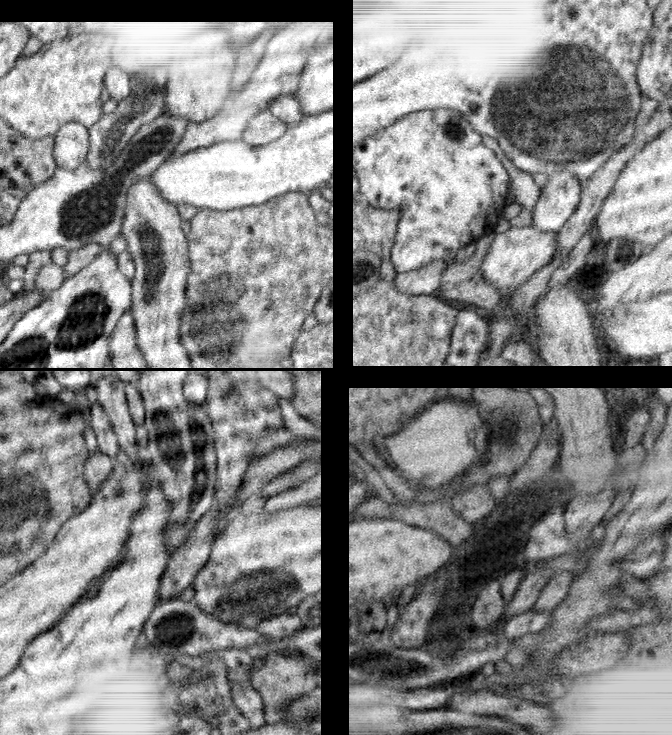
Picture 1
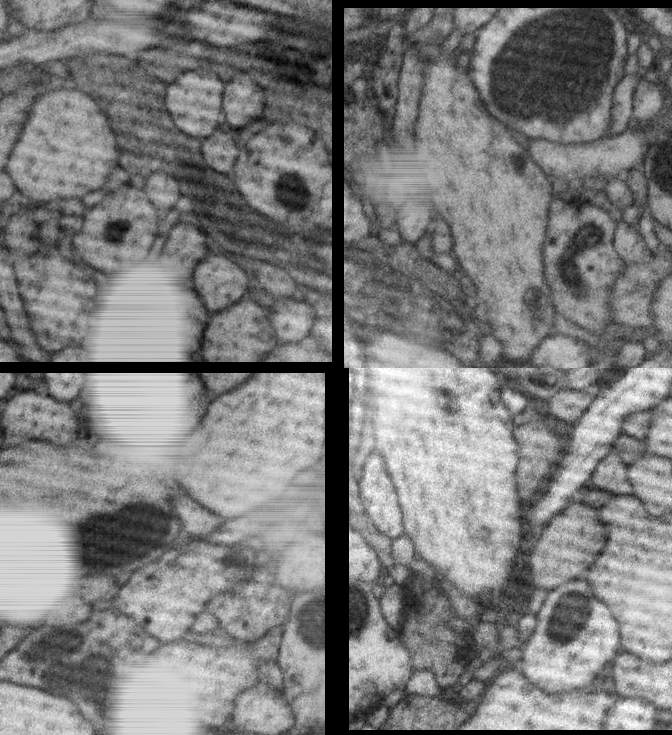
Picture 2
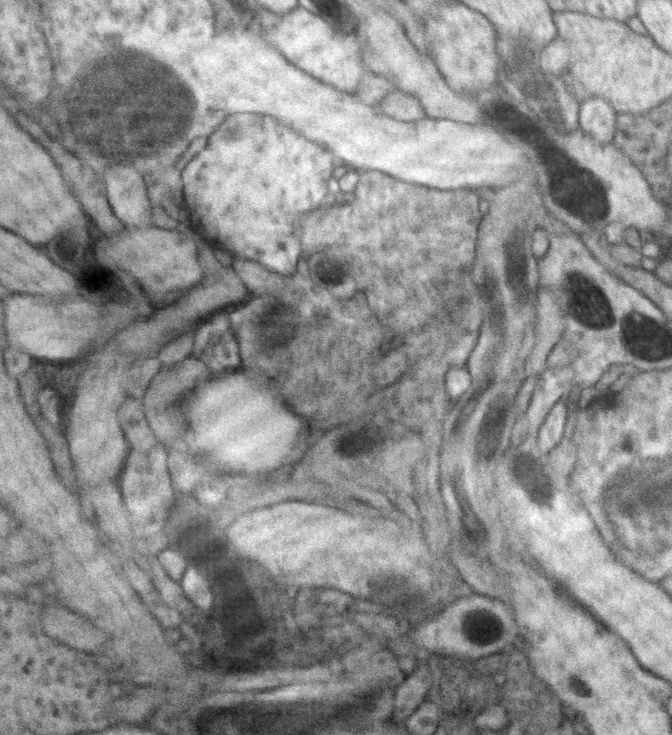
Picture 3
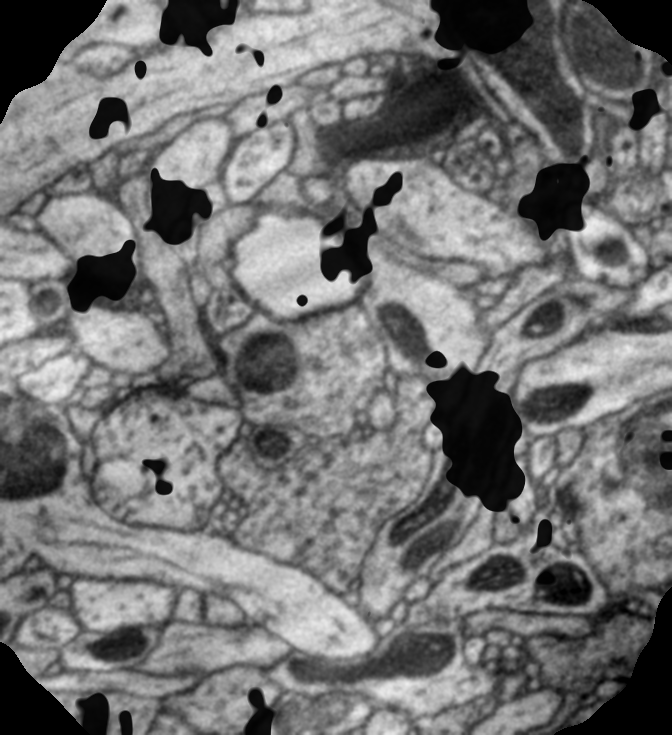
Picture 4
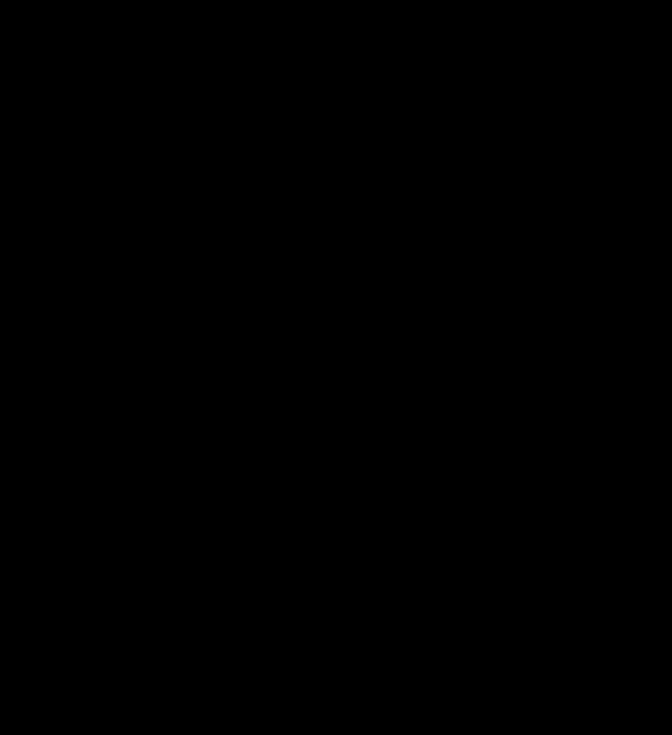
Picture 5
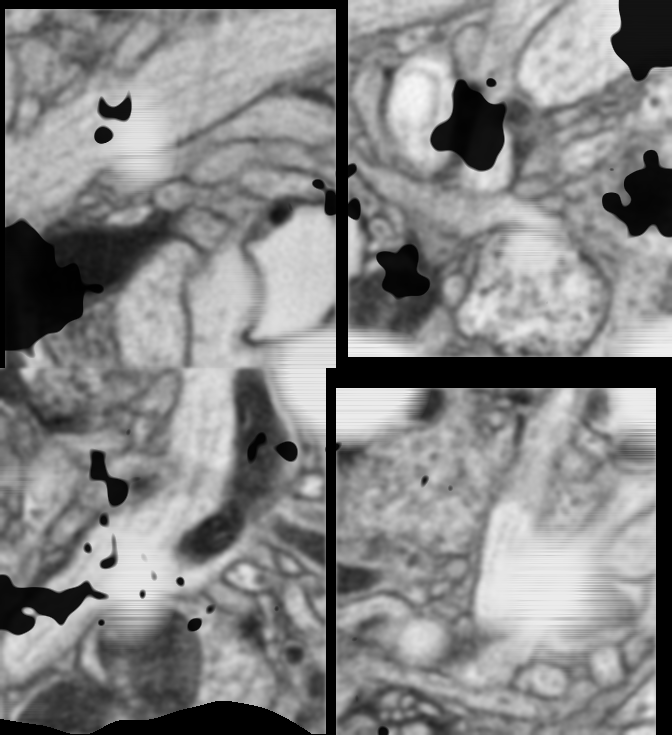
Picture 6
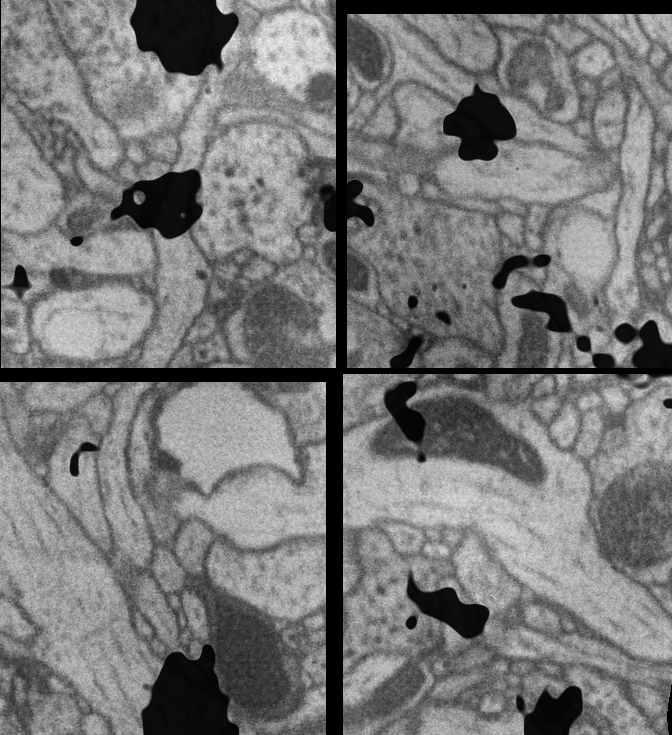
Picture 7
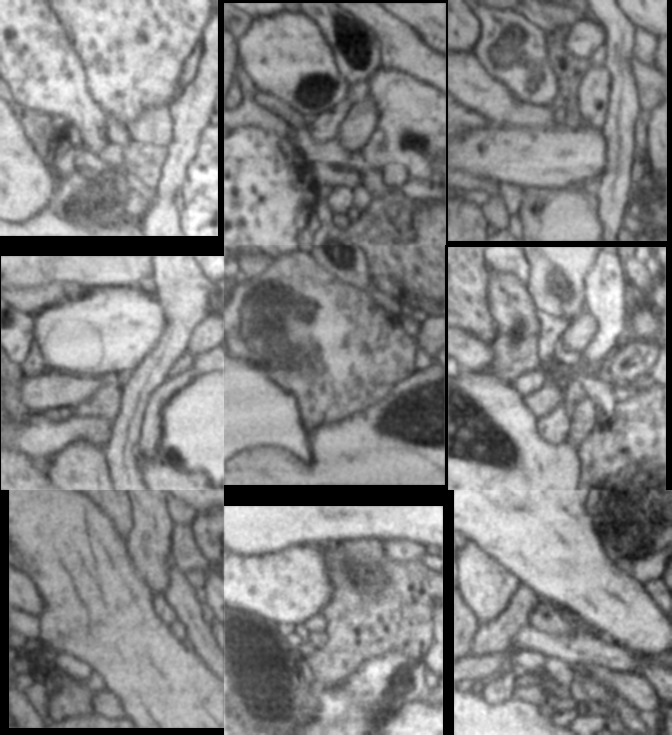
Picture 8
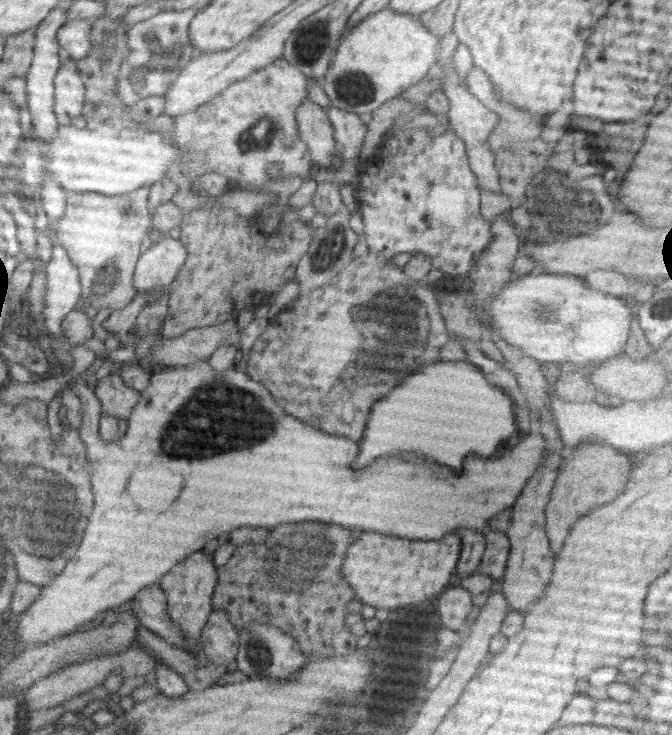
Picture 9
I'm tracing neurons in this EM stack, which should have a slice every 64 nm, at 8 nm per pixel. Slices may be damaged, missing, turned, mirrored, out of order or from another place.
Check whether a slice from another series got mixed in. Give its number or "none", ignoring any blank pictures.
2

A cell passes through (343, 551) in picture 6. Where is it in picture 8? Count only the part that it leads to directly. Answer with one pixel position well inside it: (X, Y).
(518, 350)

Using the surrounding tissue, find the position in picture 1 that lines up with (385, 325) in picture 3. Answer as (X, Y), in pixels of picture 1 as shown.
(283, 347)

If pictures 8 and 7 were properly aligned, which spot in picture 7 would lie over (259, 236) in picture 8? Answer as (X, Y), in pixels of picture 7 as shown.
(263, 233)

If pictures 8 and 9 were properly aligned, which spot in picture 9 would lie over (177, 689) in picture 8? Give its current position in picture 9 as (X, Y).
(502, 697)

